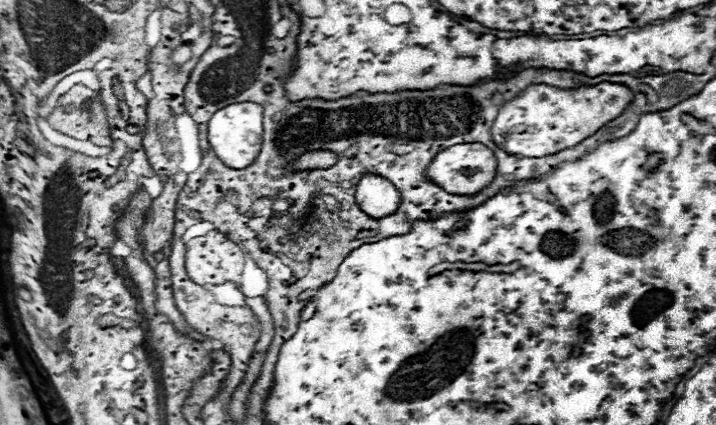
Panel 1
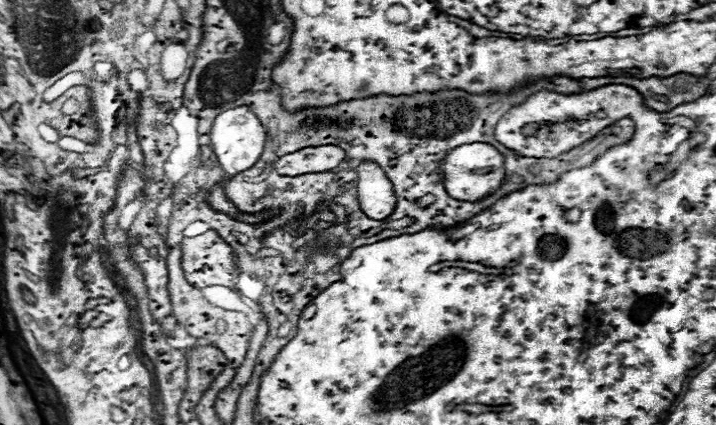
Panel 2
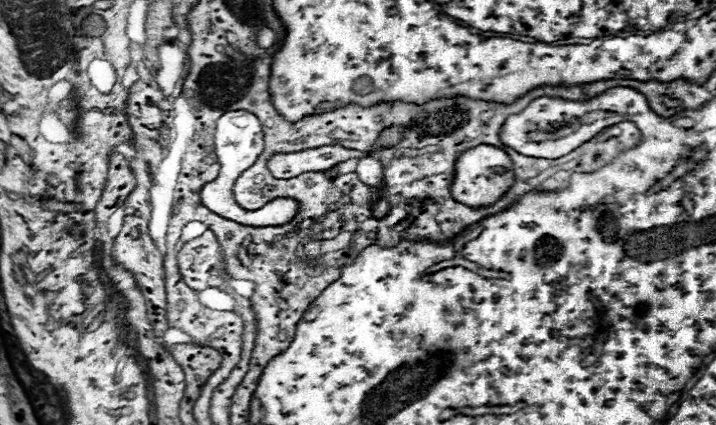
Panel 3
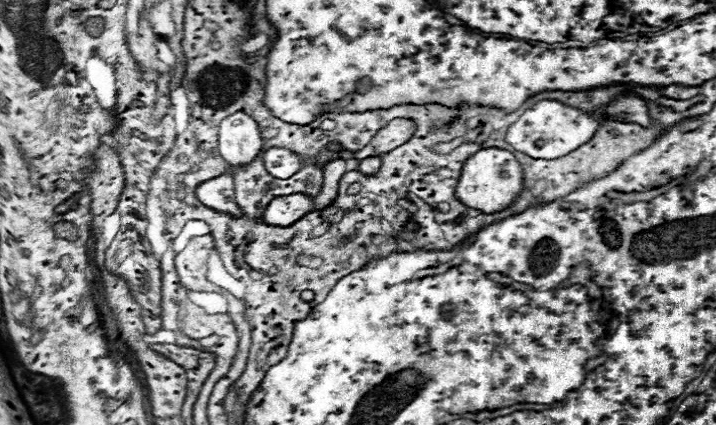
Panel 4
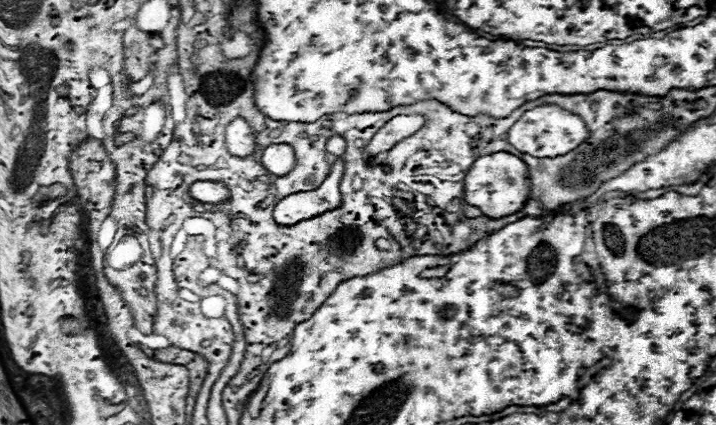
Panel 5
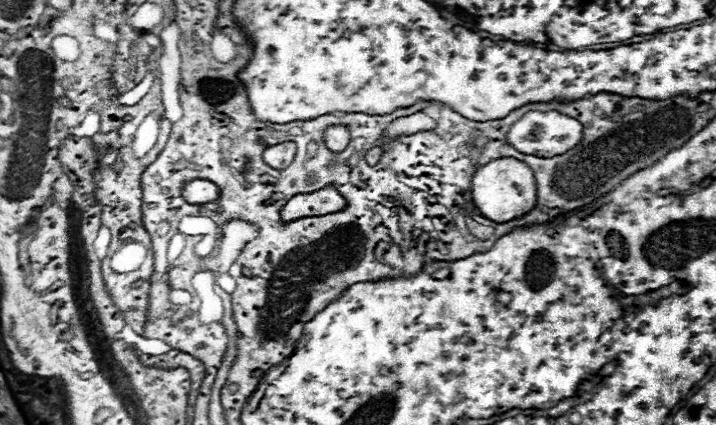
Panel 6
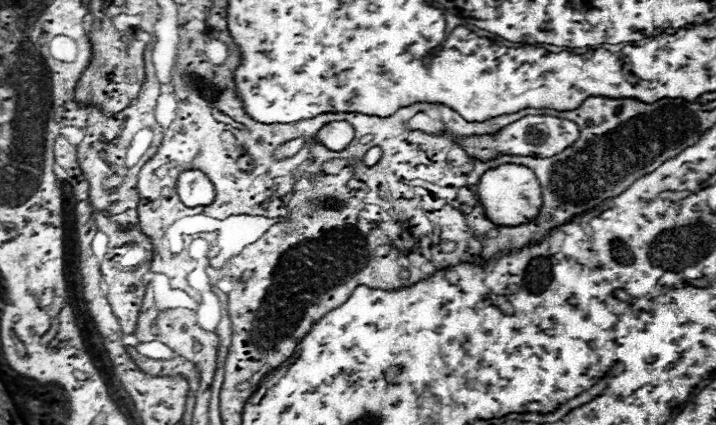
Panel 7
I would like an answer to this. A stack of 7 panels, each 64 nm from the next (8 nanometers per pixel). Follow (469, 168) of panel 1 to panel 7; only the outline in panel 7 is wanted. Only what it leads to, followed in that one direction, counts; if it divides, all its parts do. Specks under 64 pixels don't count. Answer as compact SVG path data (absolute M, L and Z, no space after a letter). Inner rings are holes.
M502 164L498 168L486 170L478 180L478 198L482 202L486 218L500 226L516 226L532 220L542 206L540 184L534 172L520 164Z

